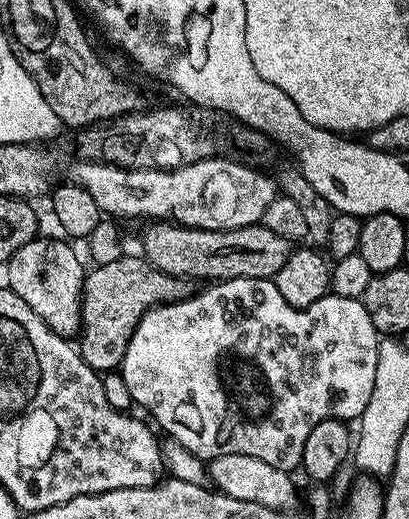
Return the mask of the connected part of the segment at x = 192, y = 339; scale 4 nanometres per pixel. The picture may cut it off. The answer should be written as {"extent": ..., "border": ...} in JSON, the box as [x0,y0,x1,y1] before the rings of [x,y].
{"extent":[121,279,381,472],"border":[[[224,279],[204,287],[207,287],[204,291],[196,290],[187,299],[162,303],[159,307],[146,311],[131,335],[121,364],[123,379],[133,404],[143,406],[167,430],[166,434],[170,438],[181,441],[181,445],[185,445],[204,461],[216,459],[225,453],[245,453],[282,471],[294,472],[302,464],[305,441],[309,438],[313,425],[326,419],[355,421],[359,416],[367,414],[375,397],[373,381],[377,381],[381,332],[373,325],[362,299],[328,293],[321,297],[321,301],[313,301],[313,305],[294,307],[289,305],[289,301],[285,301],[285,297],[281,297],[281,293],[277,293],[277,285],[269,279]]]}

